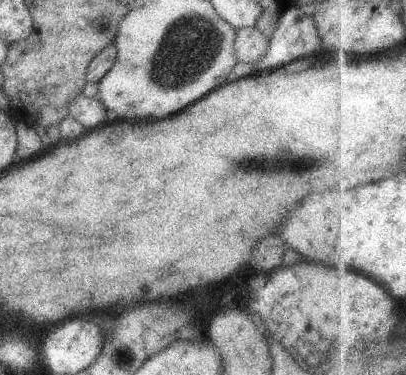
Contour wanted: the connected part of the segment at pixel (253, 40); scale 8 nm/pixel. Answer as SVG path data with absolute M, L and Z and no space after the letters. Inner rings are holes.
M255 27L236 30L235 58L239 63L255 63L267 54L269 38Z

